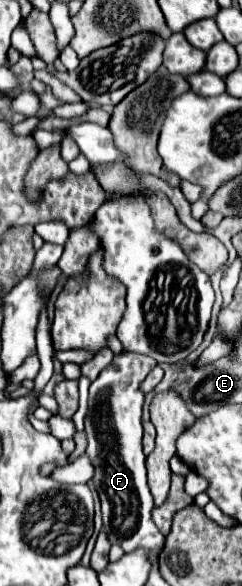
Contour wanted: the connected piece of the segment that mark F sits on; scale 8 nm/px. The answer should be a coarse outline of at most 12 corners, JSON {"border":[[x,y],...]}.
{"border":[[121,352],[89,388],[87,456],[103,530],[157,550],[141,448],[141,382]]}

